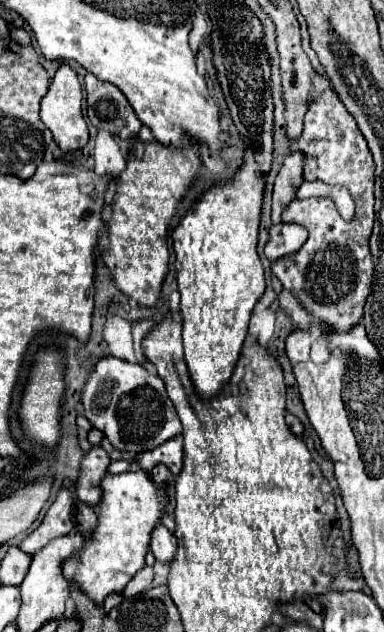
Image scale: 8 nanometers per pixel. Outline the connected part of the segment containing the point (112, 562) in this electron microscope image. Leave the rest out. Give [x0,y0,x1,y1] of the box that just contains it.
[62,471,170,605]

